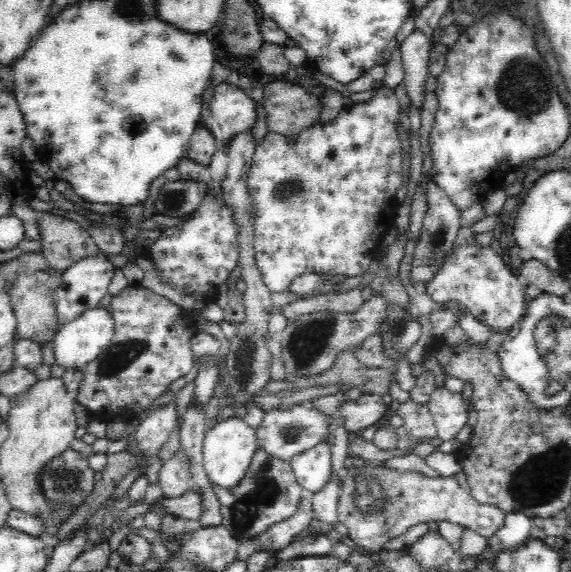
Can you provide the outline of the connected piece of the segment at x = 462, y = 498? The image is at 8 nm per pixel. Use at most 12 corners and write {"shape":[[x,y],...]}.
{"shape":[[378,460],[339,476],[338,523],[365,551],[411,524],[483,537],[506,513],[463,469],[431,478]]}

